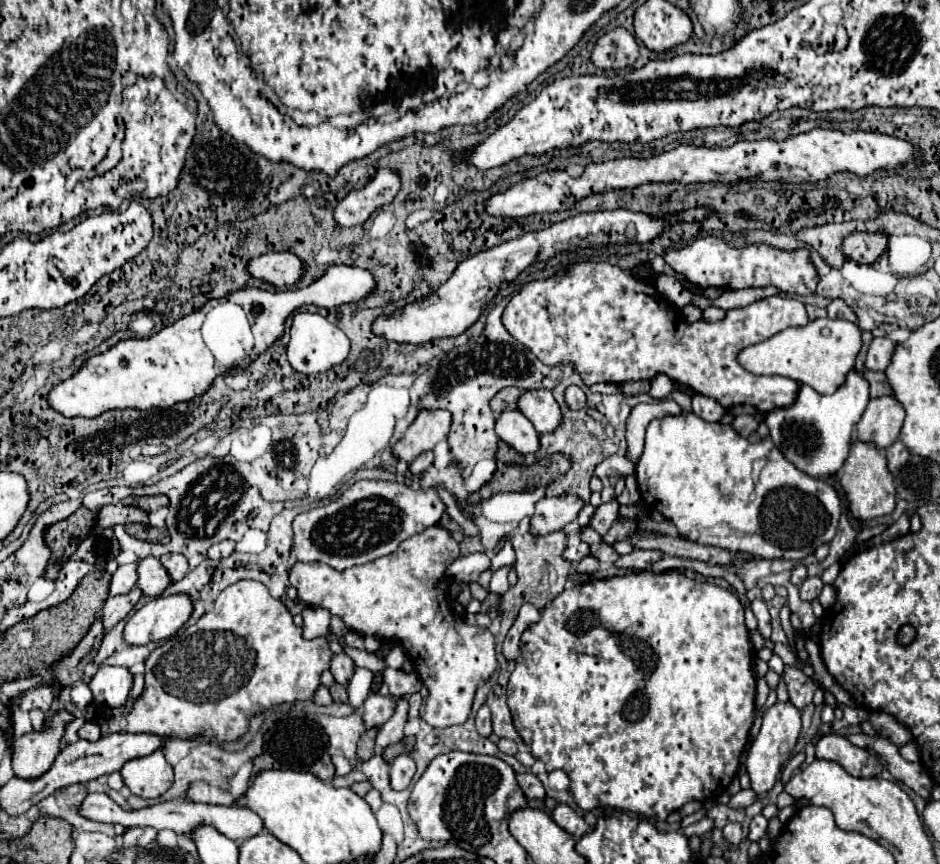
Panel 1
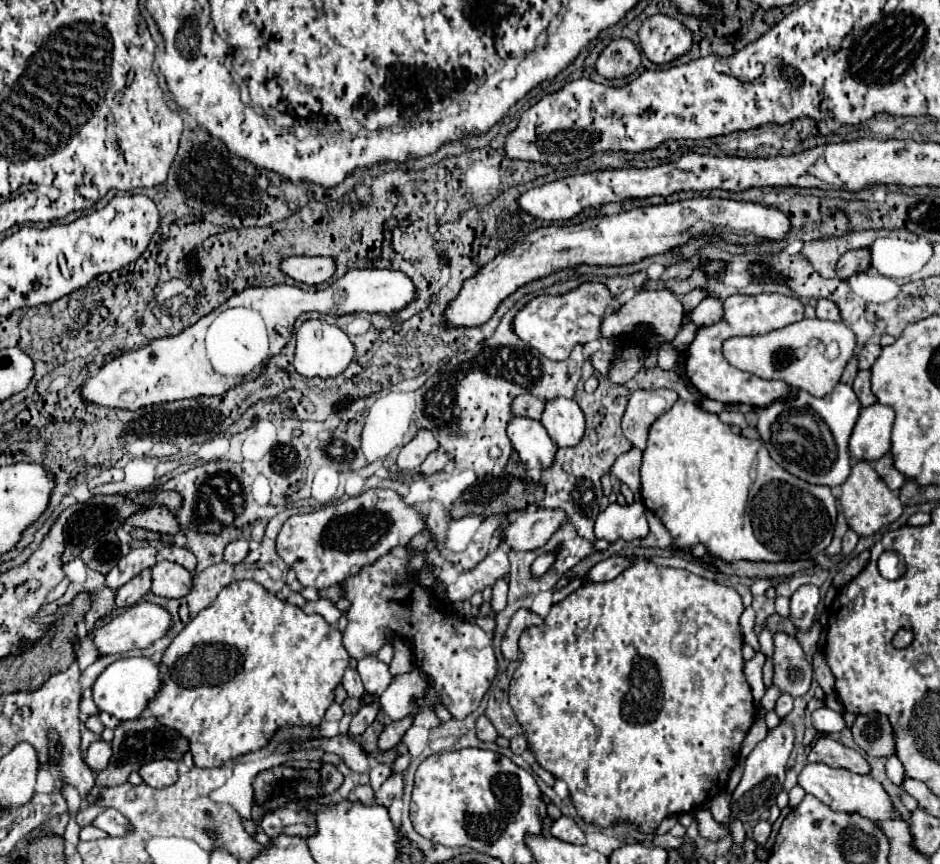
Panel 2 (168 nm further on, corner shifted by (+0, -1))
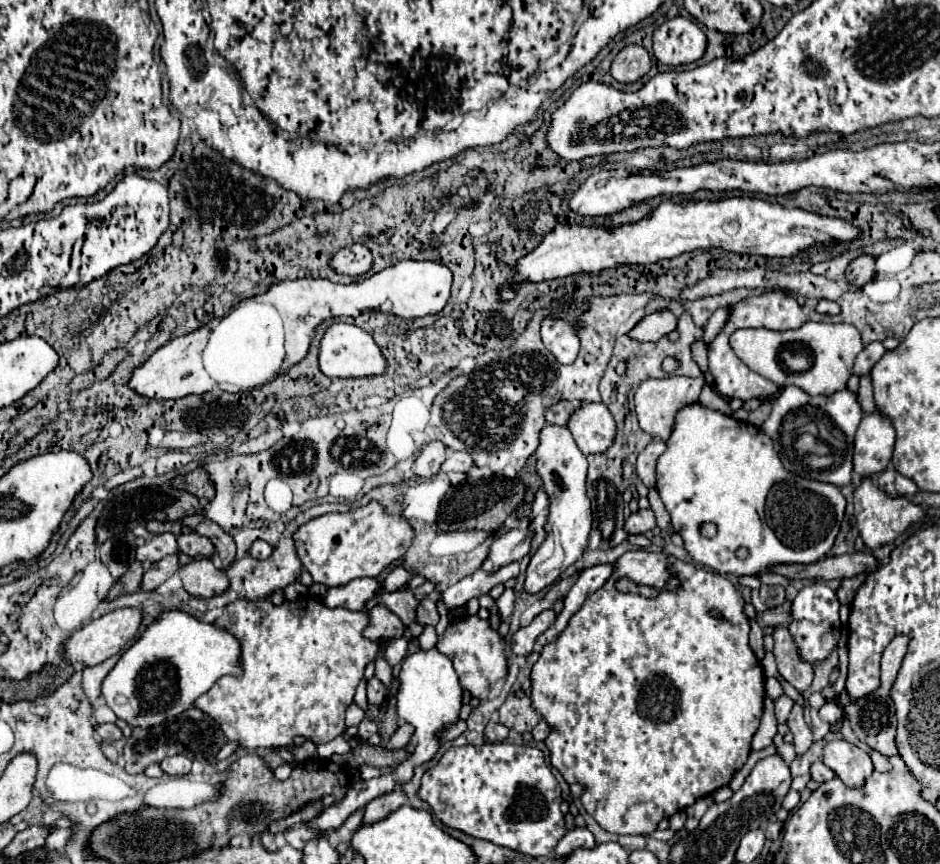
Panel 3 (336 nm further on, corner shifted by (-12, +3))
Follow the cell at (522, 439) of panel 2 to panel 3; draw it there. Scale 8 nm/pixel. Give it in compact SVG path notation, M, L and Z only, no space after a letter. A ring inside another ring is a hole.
M552 423L544 425L544 431L540 431L540 443L536 449L536 471L544 481L544 489L556 499L550 505L550 517L546 523L548 537L542 543L542 547L534 553L528 571L526 571L526 583L524 589L528 593L538 593L558 581L558 577L582 557L592 525L592 509L590 499L586 497L586 455L578 449L578 445L572 439L572 433L566 427L556 427Z

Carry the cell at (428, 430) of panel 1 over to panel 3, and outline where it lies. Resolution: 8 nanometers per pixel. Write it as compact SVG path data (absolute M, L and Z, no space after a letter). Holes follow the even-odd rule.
M430 441L422 447L420 455L416 457L416 461L412 465L412 471L418 477L432 477L440 471L444 455L446 455L446 445L440 443L440 441Z

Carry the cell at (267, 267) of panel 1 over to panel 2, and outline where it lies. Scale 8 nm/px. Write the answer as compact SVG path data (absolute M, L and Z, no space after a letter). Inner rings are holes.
M288 257L282 261L280 267L294 281L320 285L334 275L336 261L332 257Z

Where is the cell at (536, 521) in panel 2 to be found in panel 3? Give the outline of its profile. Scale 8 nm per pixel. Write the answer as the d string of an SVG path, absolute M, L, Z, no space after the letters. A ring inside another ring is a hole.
M524 527L510 529L508 533L496 537L496 541L490 547L488 559L486 559L486 569L496 571L502 565L520 561L524 555L530 553L532 537L534 537L534 531L532 529L524 531Z

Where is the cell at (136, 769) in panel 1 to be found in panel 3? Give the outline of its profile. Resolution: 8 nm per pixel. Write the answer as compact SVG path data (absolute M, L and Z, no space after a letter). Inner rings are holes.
M174 755L174 757L166 757L162 763L160 763L160 767L162 767L162 771L164 773L168 773L168 775L188 775L190 773L190 765L192 765L192 761L188 759L188 757L184 757L184 755Z

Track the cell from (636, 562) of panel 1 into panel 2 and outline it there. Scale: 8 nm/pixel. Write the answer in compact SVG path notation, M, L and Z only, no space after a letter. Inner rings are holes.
M612 555L612 557L596 563L596 565L584 575L584 583L612 581L612 579L618 577L628 565L630 565L630 559L626 559L626 557L622 557L622 555Z

